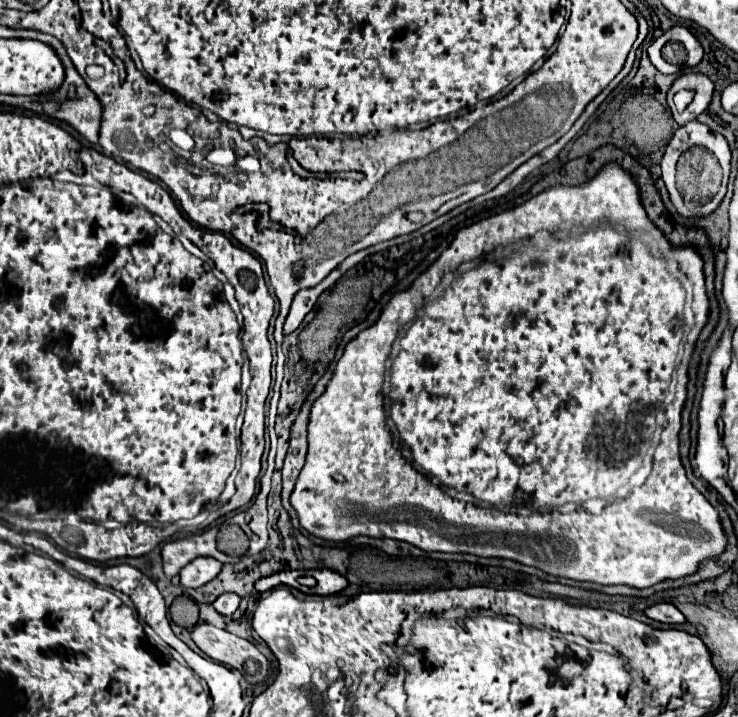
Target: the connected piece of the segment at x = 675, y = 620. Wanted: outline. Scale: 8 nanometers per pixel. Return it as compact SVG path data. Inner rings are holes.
M661 602L661 604L653 604L645 610L645 614L651 618L651 620L657 620L657 622L663 622L663 624L681 624L685 622L685 616L669 602Z

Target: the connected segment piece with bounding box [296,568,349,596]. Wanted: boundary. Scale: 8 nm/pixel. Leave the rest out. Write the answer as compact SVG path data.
M327 568L306 570L305 574L314 577L317 586L309 588L300 585L296 589L310 595L331 596L331 594L339 594L349 584L339 572Z

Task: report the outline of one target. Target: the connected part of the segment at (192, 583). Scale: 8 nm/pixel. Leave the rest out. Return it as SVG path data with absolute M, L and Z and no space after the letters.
M199 556L197 560L189 562L185 568L181 568L181 584L185 588L199 588L213 580L221 570L221 562L211 556Z

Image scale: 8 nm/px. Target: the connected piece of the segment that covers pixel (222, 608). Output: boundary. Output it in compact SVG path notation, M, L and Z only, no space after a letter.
M225 592L225 594L221 594L221 596L213 602L213 608L215 608L219 614L229 616L229 614L233 614L233 612L237 610L239 602L241 602L241 598L239 598L237 594L233 594L233 592Z

